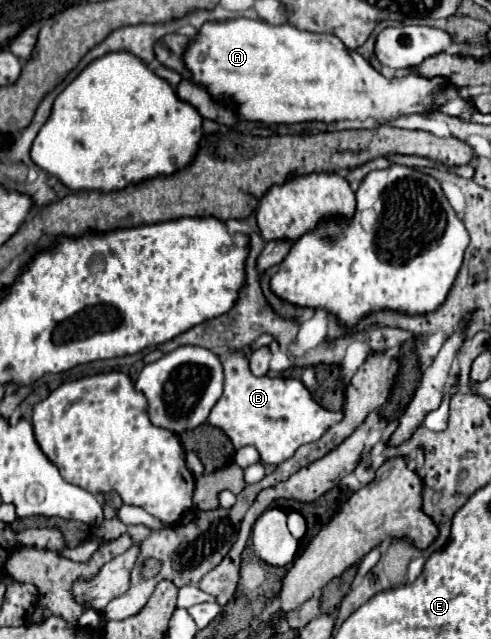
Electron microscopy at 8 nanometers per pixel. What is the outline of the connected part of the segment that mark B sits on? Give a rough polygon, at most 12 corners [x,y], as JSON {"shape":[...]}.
{"shape":[[220,357],[224,393],[208,423],[262,463],[284,463],[342,413],[298,379],[254,377]]}

